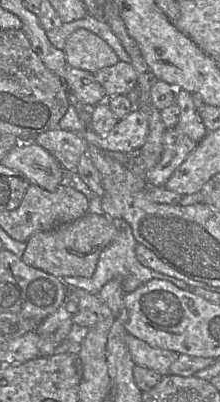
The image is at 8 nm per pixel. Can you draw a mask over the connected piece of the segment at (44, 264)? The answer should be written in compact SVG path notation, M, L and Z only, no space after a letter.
M88 212L72 222L32 234L26 241L27 247L21 259L27 265L58 278L66 276L91 278L95 273L101 252L116 235L117 227L110 218L105 214Z

